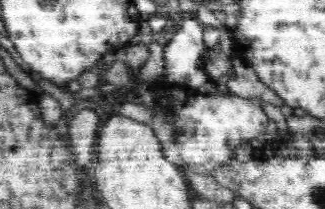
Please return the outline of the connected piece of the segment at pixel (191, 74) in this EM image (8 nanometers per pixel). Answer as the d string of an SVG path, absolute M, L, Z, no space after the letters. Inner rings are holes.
M195 16L181 21L181 27L165 44L165 69L159 79L147 83L141 79L139 71L131 72L131 75L136 73L134 84L138 89L134 102L150 109L153 116L163 112L173 120L173 137L181 157L177 166L183 179L191 173L210 177L213 168L236 159L235 151L241 143L265 133L270 120L255 99L239 97L225 88L217 90L214 78L206 73L206 63L201 57L206 47L203 29L204 25Z

